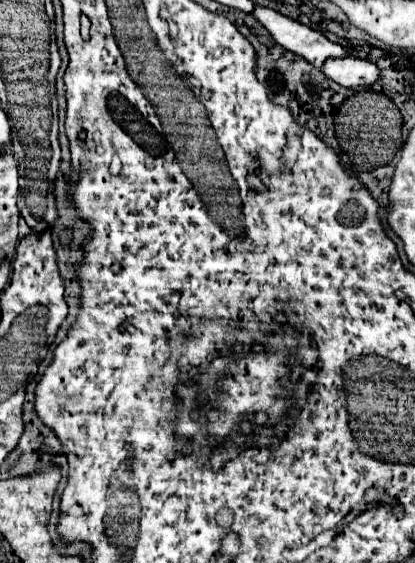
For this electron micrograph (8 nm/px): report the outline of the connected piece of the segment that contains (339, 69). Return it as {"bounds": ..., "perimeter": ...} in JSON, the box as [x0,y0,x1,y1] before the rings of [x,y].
{"bounds":[322,56,380,88],"perimeter":[[[346,56],[346,58],[328,58],[322,66],[322,72],[334,80],[340,86],[346,88],[358,88],[358,86],[370,86],[378,80],[380,72],[378,66],[368,62],[368,60],[360,60],[354,56]]]}

